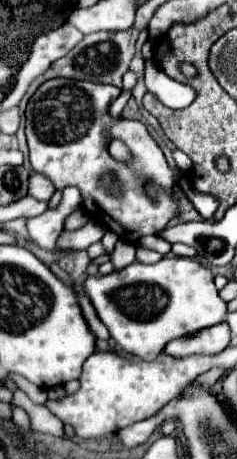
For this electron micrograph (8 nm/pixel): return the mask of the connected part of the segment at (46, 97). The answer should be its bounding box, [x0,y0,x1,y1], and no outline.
[25,77,177,245]

